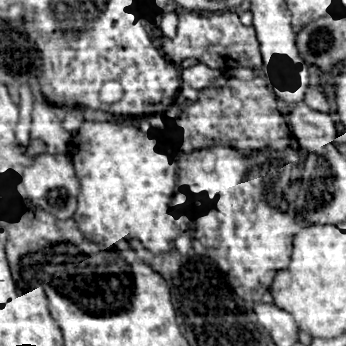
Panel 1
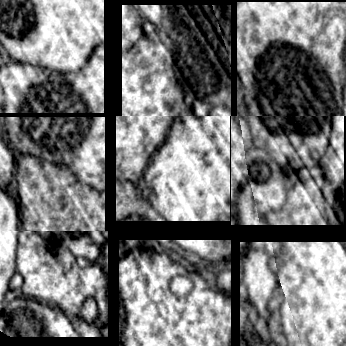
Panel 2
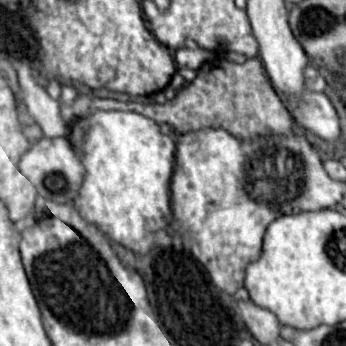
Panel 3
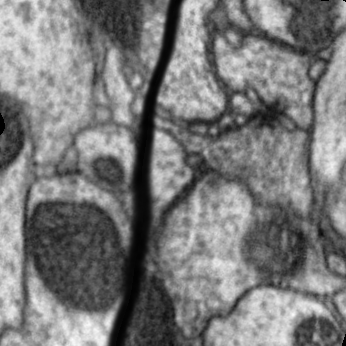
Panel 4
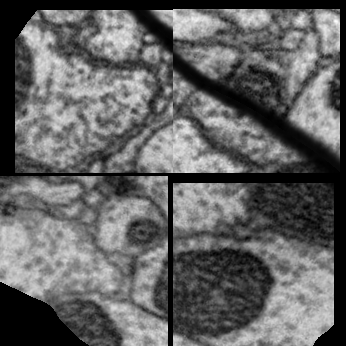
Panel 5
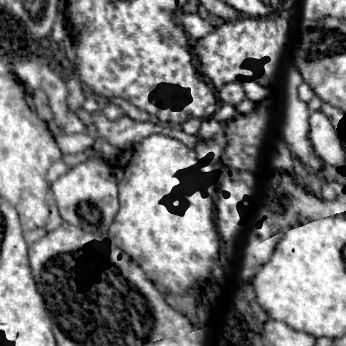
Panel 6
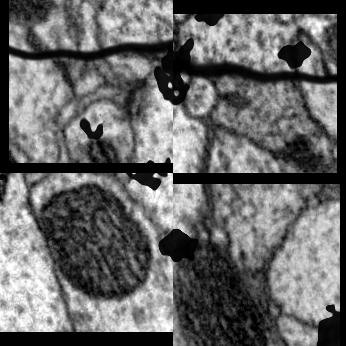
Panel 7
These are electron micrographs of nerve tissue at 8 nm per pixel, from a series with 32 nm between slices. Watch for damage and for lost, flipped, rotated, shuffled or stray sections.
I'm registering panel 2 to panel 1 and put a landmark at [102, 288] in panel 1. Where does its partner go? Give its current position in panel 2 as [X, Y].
[288, 78]

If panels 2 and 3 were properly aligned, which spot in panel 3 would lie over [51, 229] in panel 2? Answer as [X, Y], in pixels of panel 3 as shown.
[231, 72]

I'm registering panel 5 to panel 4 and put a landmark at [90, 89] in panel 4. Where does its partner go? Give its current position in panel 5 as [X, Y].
[58, 220]

